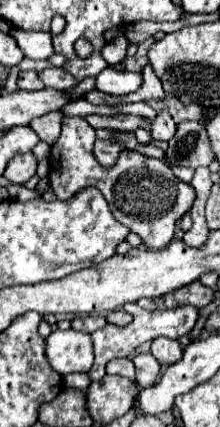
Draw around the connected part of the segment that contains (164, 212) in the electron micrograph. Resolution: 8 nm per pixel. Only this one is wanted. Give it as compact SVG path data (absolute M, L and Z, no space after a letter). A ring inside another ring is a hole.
M68 117L68 119L64 119L62 135L60 135L60 139L58 139L58 141L52 145L52 149L50 149L50 173L48 173L48 181L50 181L50 187L52 187L52 191L56 193L56 197L62 199L62 201L66 201L66 199L70 199L74 193L78 193L80 189L94 185L94 187L98 187L98 189L102 191L102 195L106 197L112 215L114 215L122 225L126 225L132 233L140 235L142 241L144 241L144 245L146 245L148 249L162 249L162 247L166 247L166 245L172 241L172 237L174 237L176 221L182 219L182 217L192 209L192 205L194 205L194 199L196 199L194 187L192 187L190 183L180 181L166 165L156 167L156 165L152 163L154 159L144 157L144 155L134 153L134 151L124 151L124 153L120 153L116 165L112 165L112 167L102 167L102 165L96 161L94 151L92 151L94 141L96 141L96 131L94 131L82 117Z

